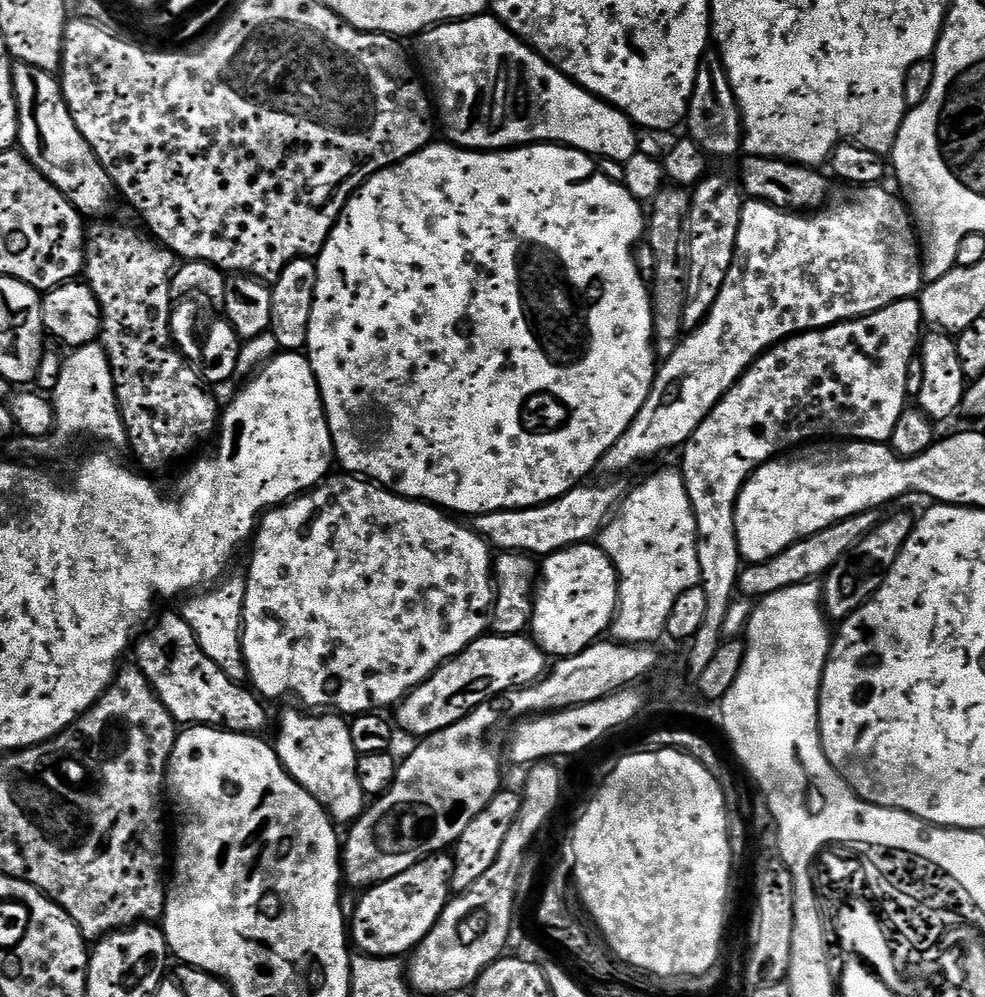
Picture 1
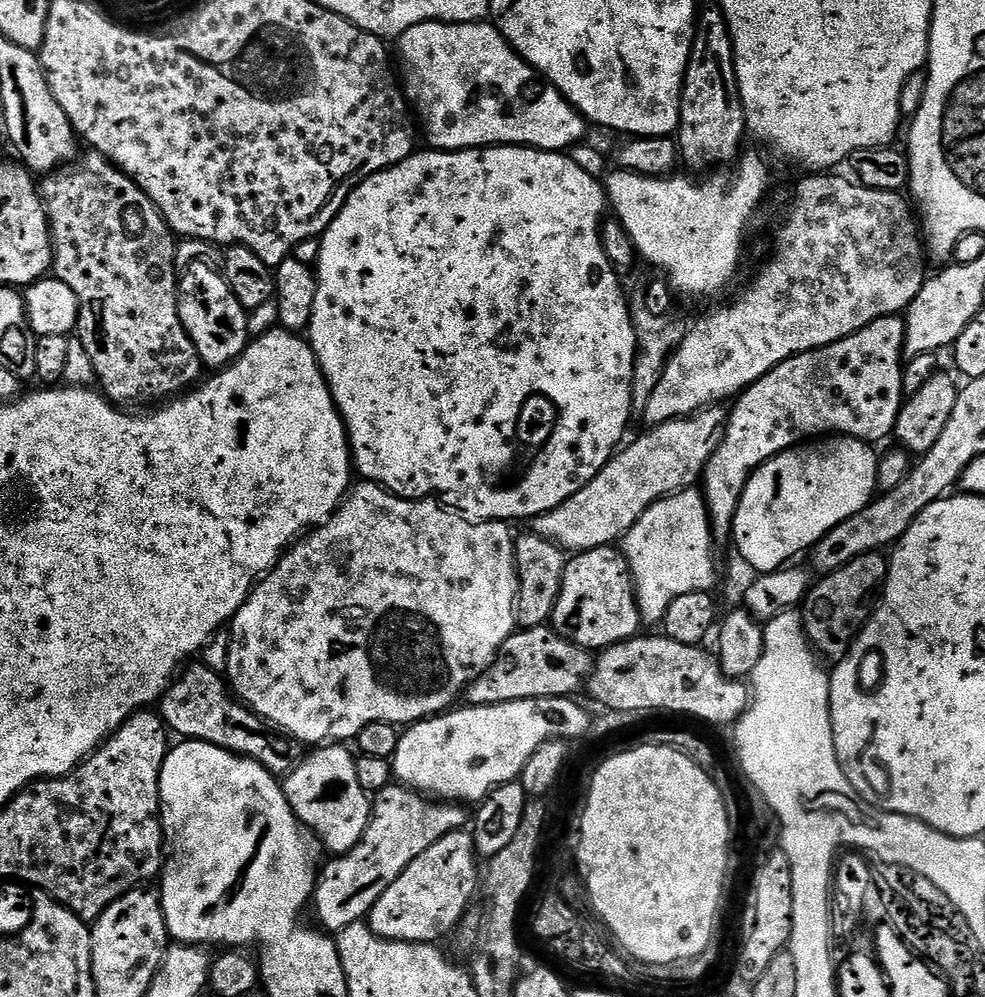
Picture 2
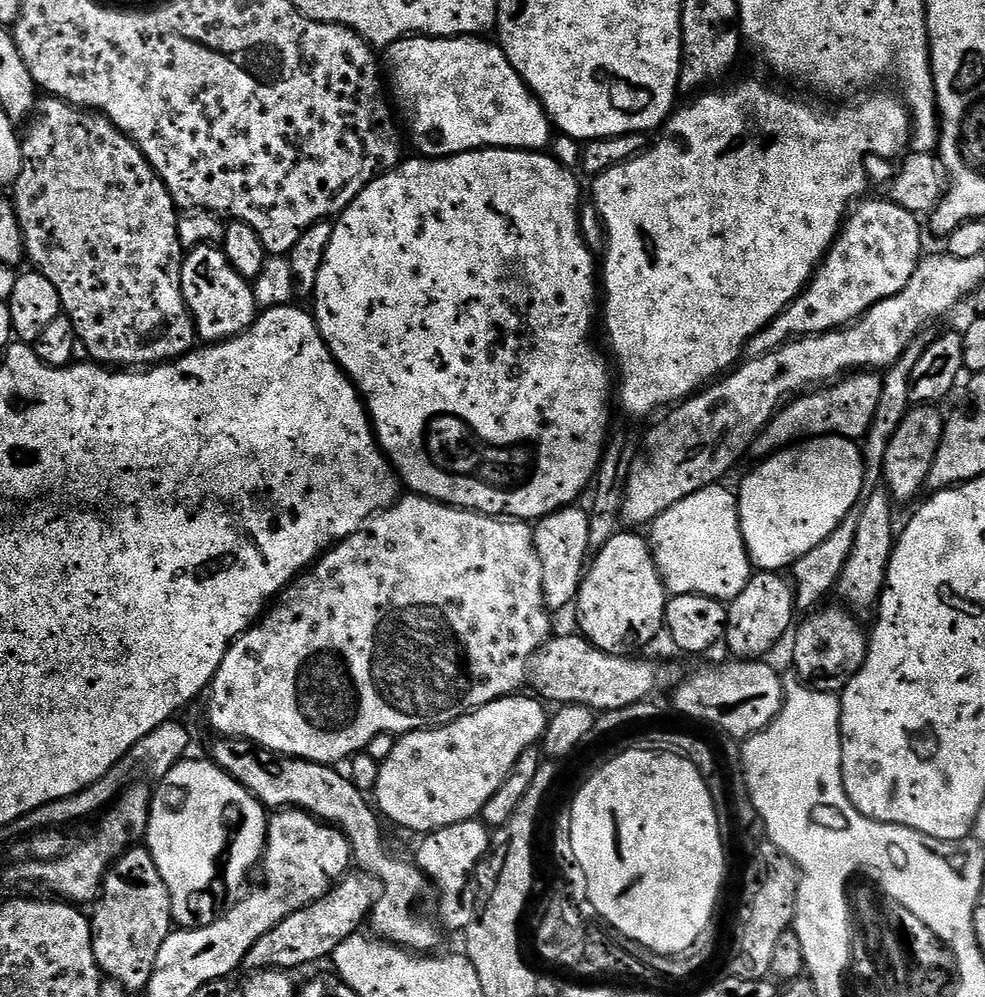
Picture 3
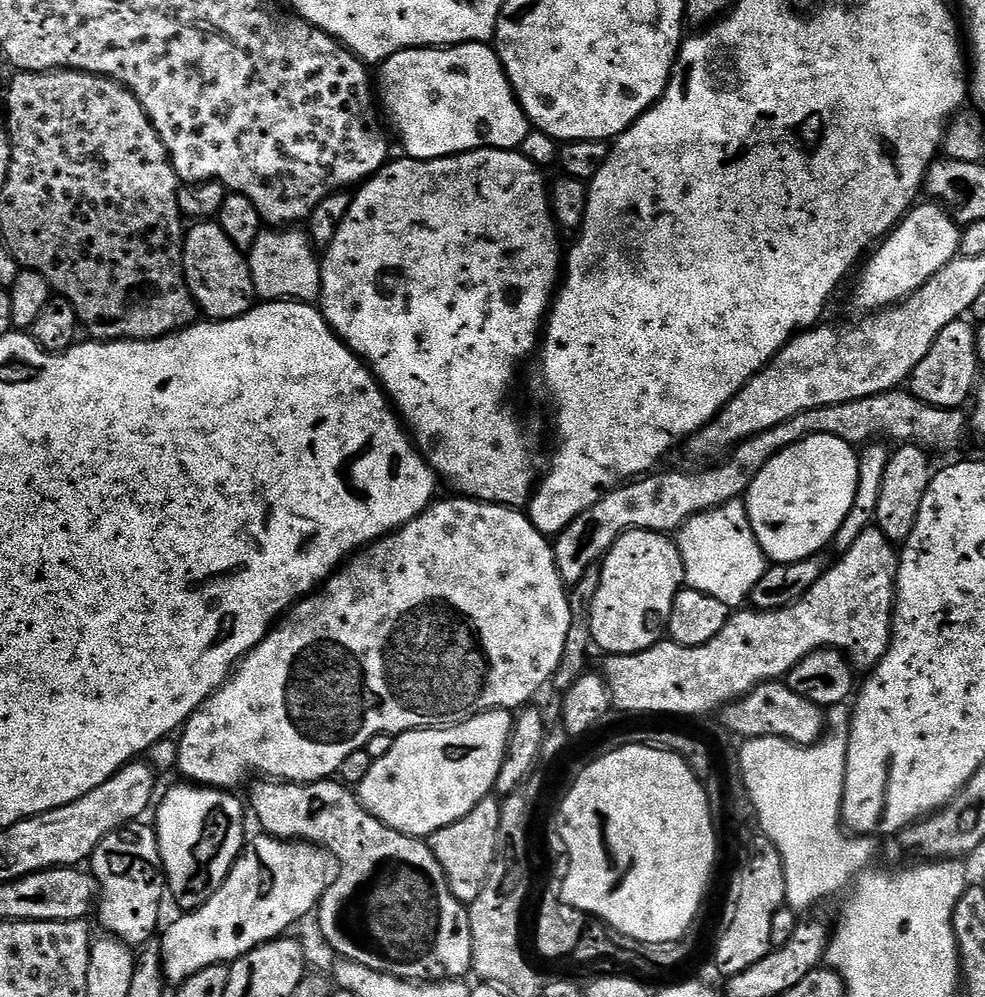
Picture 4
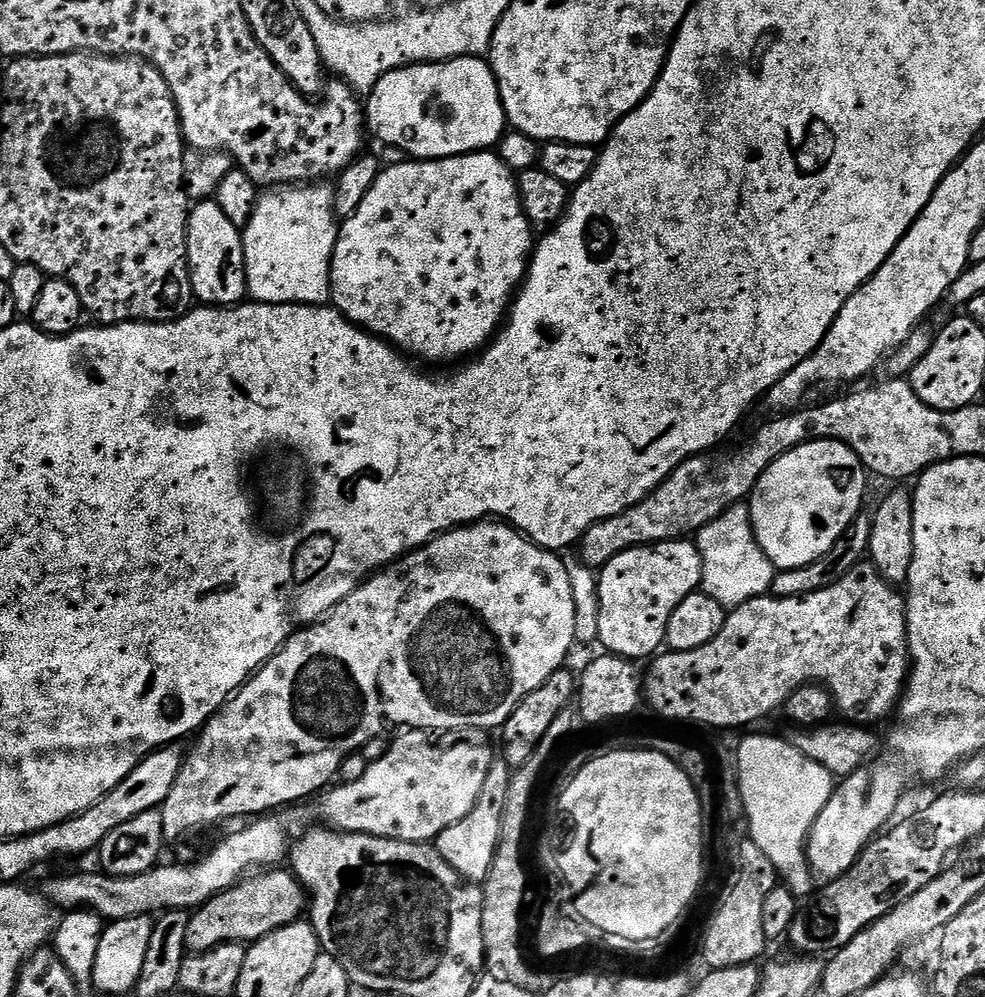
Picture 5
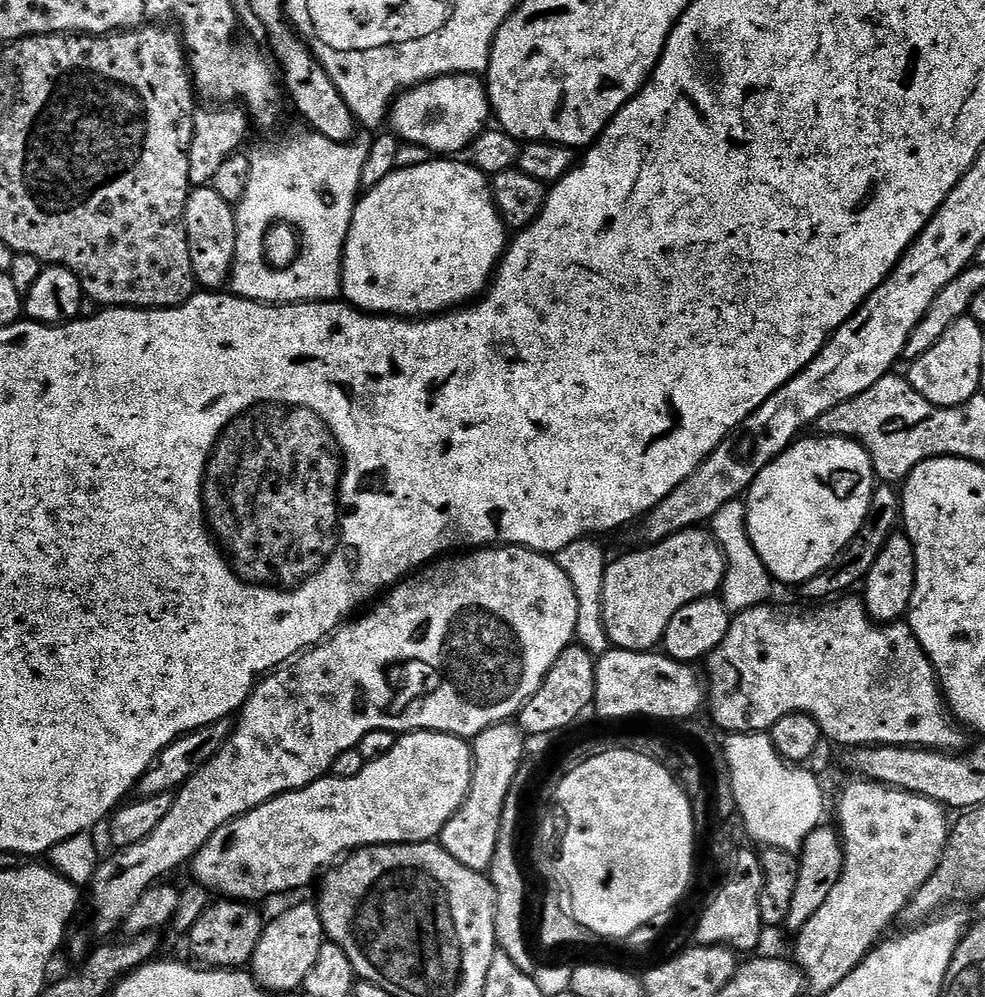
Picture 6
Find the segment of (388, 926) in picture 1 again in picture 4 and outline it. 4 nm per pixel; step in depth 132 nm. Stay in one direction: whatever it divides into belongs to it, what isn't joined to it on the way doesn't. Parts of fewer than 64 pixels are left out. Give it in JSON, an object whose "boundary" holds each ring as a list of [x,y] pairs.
{"boundary":[[[496,798],[480,800],[468,816],[463,816],[458,822],[438,830],[430,837],[434,858],[438,858],[454,894],[465,906],[471,906],[478,898],[478,894],[482,894],[484,883],[494,871],[498,855],[500,806],[501,801]]]}

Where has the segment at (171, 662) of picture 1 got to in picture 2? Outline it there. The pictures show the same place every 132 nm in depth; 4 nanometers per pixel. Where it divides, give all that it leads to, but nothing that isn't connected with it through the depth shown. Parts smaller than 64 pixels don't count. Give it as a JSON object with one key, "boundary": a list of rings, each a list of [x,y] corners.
{"boundary":[[[203,662],[189,663],[177,675],[158,701],[158,715],[180,738],[210,742],[236,756],[246,756],[277,778],[287,776],[302,759],[302,748],[297,741],[273,730],[268,721],[240,703],[230,691],[225,677]]]}

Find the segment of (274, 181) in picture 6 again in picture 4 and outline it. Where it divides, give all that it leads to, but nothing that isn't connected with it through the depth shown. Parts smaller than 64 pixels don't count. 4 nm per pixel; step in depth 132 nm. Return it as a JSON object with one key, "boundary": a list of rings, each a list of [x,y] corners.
{"boundary":[[[264,230],[247,253],[256,295],[261,301],[295,300],[316,302],[320,299],[320,265],[309,233],[302,230]]]}

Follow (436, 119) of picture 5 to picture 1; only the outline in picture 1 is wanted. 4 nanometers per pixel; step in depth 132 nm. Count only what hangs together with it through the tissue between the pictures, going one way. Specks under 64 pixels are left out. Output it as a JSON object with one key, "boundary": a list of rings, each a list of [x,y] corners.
{"boundary":[[[491,14],[427,28],[419,33],[416,42],[416,52],[420,55],[419,67],[422,72],[424,67],[426,80],[428,75],[427,83],[438,109],[439,123],[440,120],[444,123],[444,132],[448,135],[445,137],[458,148],[503,150],[525,144],[564,144],[593,158],[623,162],[638,151],[638,128],[626,113],[600,100],[593,92],[587,92],[582,85],[575,84]]]}

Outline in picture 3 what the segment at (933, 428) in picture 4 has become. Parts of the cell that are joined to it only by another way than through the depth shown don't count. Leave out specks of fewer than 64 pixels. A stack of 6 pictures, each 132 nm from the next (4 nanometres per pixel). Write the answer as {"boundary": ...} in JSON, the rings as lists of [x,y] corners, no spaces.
{"boundary":[[[580,506],[559,508],[535,521],[532,528],[534,538],[534,550],[538,552],[538,562],[542,564],[542,594],[544,605],[549,613],[557,614],[563,608],[571,609],[576,602],[576,595],[580,584],[584,581],[586,569],[582,564],[585,557],[587,538],[590,536],[588,525],[589,513]]]}

